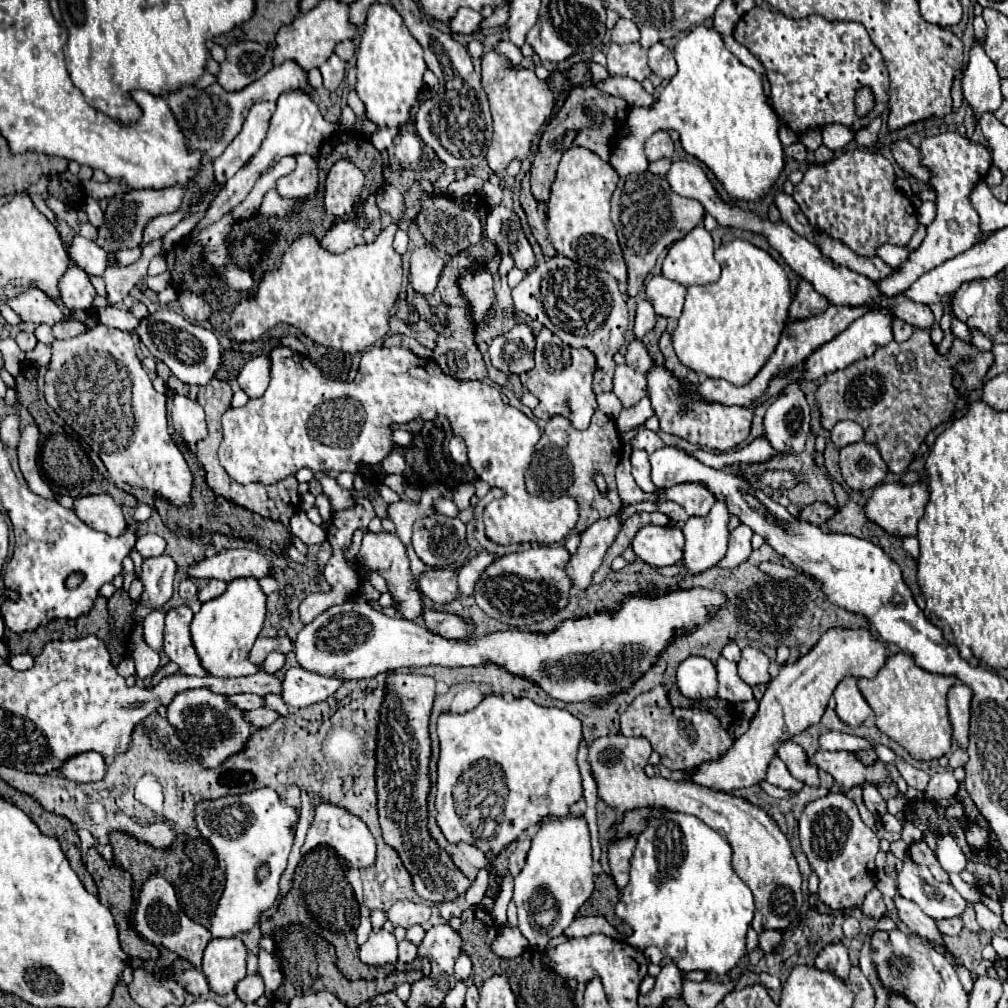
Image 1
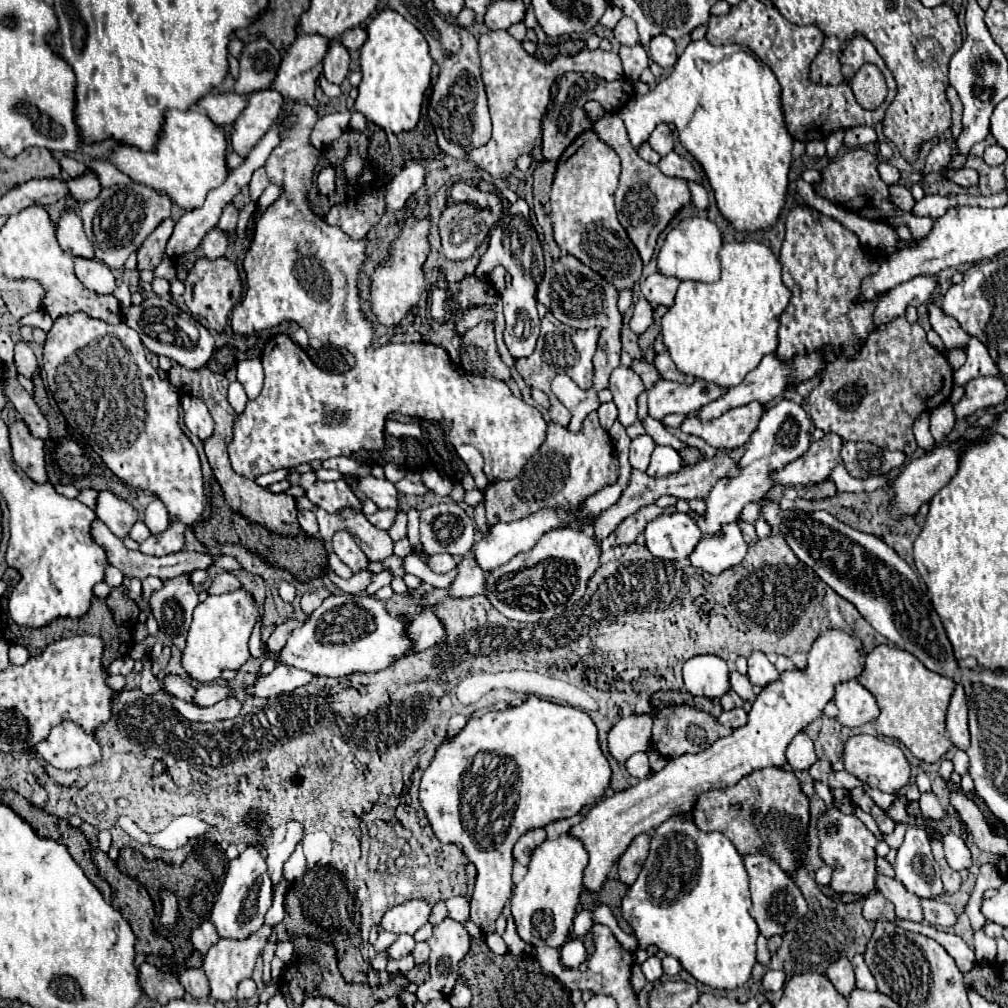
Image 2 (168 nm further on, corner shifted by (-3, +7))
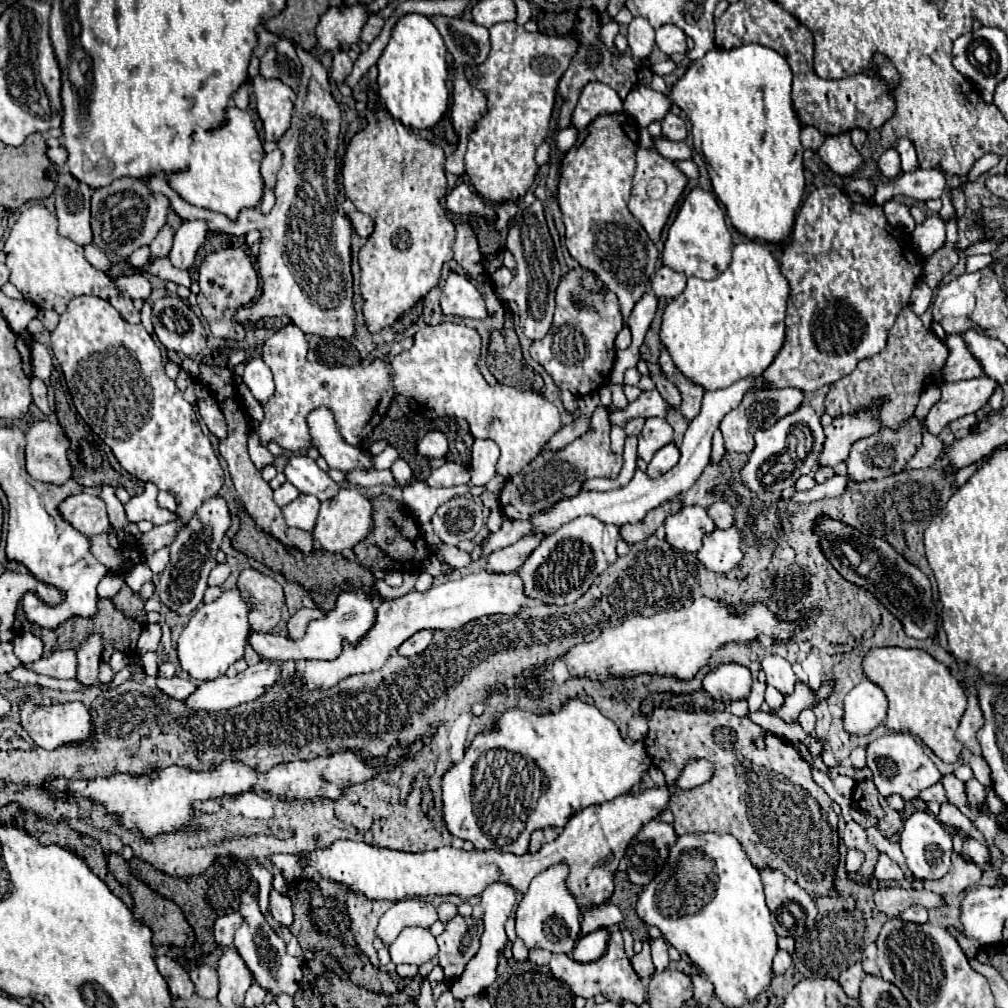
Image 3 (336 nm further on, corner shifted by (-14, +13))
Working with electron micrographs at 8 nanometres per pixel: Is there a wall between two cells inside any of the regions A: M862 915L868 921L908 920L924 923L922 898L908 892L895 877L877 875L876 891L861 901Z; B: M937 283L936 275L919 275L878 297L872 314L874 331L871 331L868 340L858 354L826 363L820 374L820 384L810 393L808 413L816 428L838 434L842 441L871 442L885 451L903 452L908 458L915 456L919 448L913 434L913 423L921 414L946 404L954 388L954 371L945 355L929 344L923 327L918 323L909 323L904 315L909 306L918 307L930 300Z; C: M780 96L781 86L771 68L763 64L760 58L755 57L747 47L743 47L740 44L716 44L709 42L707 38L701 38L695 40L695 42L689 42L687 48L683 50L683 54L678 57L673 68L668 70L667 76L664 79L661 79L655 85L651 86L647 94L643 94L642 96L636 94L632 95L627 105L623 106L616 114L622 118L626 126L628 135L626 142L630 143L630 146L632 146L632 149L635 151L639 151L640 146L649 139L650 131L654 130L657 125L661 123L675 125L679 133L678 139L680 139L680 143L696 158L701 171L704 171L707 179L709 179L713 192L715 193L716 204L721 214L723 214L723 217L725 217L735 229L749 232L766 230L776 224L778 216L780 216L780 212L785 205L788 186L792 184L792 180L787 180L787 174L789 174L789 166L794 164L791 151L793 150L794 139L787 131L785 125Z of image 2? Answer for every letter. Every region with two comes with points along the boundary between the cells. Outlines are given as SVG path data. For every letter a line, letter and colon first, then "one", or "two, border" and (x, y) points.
A: two, border (876, 890), (892, 905), (896, 918)
B: two, border (904, 315), (896, 317), (892, 321), (874, 329)
C: one

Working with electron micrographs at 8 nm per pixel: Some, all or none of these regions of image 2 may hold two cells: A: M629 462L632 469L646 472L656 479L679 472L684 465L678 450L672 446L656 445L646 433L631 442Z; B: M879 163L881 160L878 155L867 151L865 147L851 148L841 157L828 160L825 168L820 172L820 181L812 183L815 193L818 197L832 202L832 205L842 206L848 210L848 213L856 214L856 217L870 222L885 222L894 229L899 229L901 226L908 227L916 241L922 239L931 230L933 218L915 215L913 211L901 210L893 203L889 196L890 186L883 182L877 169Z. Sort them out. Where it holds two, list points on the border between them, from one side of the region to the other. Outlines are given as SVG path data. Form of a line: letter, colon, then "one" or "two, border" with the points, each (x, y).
A: two, border (655, 444), (650, 454), (646, 471)
B: one

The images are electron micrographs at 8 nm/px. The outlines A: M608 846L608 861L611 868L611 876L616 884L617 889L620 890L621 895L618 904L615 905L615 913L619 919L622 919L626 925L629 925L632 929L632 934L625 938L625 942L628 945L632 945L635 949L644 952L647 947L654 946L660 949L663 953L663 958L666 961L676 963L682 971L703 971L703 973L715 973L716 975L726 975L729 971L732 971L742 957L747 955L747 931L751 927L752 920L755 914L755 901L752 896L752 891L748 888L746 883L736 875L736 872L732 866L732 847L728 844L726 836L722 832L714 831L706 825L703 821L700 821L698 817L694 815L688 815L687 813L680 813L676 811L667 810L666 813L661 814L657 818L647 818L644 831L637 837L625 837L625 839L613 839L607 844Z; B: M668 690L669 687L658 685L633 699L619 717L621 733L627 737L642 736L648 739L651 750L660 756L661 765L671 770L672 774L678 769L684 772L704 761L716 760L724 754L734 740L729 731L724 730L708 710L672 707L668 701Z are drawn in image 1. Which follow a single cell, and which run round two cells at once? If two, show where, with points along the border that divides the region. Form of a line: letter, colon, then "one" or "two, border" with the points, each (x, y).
A: two, border (635, 838), (636, 844), (628, 868), (628, 882), (621, 891)
B: one

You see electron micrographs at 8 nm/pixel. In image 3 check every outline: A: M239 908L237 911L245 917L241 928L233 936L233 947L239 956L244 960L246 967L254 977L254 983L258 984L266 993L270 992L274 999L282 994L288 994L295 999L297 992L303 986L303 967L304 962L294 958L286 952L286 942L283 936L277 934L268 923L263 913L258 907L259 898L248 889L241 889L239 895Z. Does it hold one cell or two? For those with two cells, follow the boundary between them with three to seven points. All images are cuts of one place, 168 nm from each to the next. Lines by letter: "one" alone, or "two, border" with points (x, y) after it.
A: one

